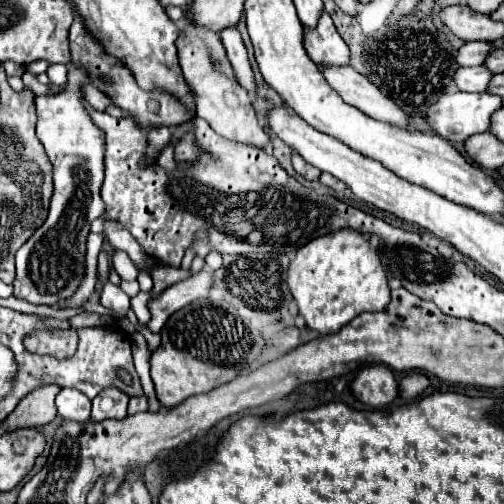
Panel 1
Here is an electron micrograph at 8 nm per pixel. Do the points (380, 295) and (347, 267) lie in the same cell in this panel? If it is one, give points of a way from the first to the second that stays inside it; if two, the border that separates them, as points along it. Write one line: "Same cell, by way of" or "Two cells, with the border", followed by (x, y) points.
Same cell, by way of (359, 292)

